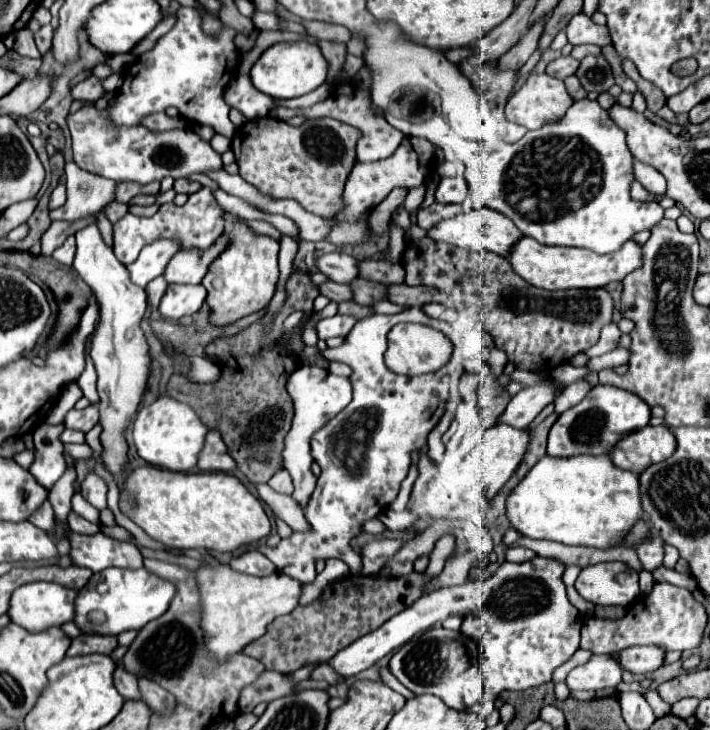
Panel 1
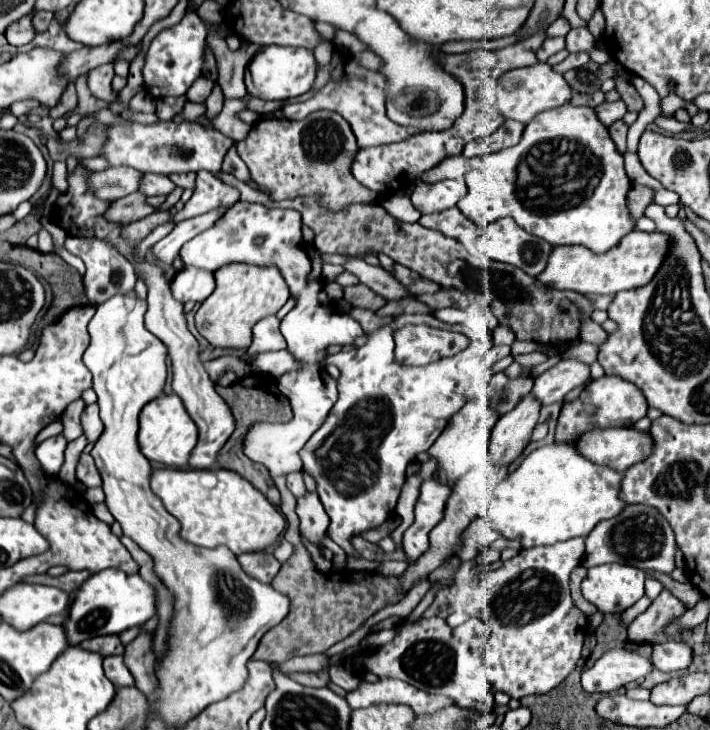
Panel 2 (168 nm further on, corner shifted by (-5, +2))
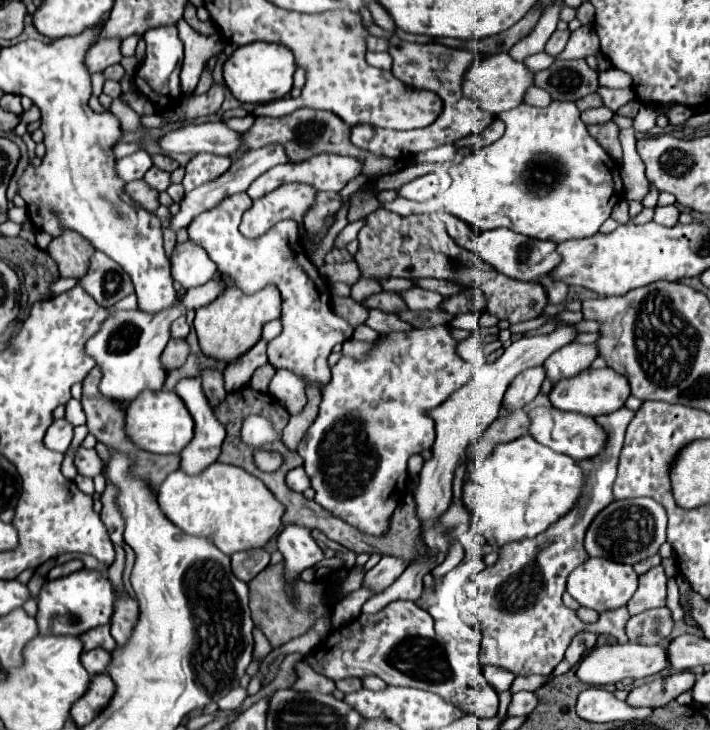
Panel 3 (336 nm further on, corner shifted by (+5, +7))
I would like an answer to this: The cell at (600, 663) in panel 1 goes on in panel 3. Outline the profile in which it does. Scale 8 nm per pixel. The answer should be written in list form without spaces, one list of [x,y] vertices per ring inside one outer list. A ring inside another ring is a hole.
[[[626,642],[626,644],[614,644],[614,646],[600,646],[594,648],[578,666],[578,678],[582,682],[588,684],[616,684],[624,678],[646,678],[652,674],[662,672],[664,668],[670,668],[670,660],[668,660],[668,650],[662,644],[634,644],[634,642]]]

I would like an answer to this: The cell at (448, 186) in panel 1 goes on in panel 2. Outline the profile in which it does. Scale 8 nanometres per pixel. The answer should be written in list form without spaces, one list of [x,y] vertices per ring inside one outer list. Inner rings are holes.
[[[444,179],[438,183],[414,183],[412,185],[412,205],[420,213],[436,213],[454,207],[466,195],[464,179]]]

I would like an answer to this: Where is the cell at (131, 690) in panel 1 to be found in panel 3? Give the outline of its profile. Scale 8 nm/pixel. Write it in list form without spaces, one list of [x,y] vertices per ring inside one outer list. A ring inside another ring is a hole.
[[[94,648],[90,652],[82,652],[80,662],[86,668],[86,672],[90,672],[90,676],[94,676],[94,674],[106,672],[106,666],[110,662],[110,652],[106,652],[104,648]]]

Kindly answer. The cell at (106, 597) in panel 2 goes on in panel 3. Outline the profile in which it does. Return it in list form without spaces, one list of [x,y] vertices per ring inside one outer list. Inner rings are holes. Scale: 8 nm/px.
[[[78,570],[70,576],[62,576],[56,580],[46,580],[42,590],[36,596],[38,600],[38,612],[36,612],[36,622],[38,622],[38,632],[40,634],[70,634],[70,636],[80,636],[82,632],[88,632],[96,626],[108,624],[110,622],[110,612],[112,612],[112,602],[114,602],[114,592],[108,576],[96,570]],[[54,602],[54,614],[50,620],[50,606]]]

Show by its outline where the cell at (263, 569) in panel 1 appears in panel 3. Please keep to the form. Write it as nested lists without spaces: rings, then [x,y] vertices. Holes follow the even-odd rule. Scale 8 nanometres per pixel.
[[[264,548],[236,552],[232,554],[232,574],[248,584],[268,566],[268,562],[270,562],[270,552]]]

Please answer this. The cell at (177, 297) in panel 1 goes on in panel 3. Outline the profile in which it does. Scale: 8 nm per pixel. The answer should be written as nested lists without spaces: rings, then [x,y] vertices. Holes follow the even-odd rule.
[[[190,240],[176,244],[170,262],[172,262],[172,278],[178,280],[184,288],[206,284],[206,280],[210,280],[218,272],[216,264],[202,250],[202,246]]]

